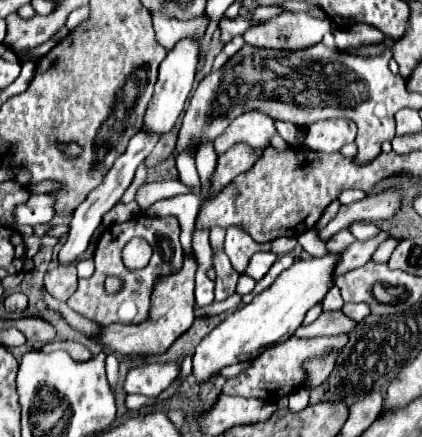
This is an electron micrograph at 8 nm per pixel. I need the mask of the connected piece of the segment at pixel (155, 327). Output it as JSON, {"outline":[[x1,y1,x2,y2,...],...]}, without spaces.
{"outline":[[195,254,185,256,183,268,173,274,157,280,157,286,153,290,153,310,147,322,143,324,111,324,111,326,101,326,97,334,91,338,99,342,109,354,121,354,121,356,147,356,147,354,163,354,185,330,191,328,193,318,195,318,195,272,197,272,197,262]]}

